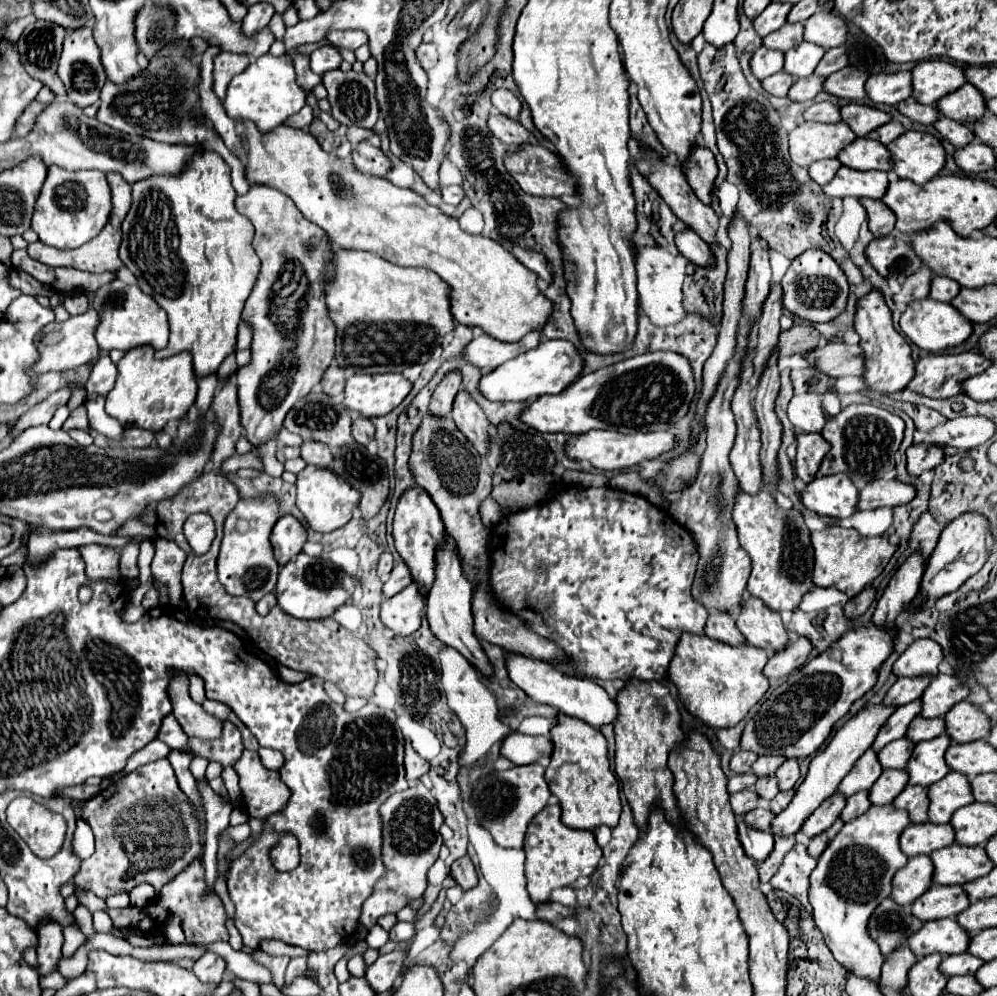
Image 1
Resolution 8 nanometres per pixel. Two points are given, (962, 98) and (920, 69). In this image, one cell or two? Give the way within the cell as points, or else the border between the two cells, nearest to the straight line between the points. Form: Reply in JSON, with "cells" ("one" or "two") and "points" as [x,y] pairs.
{"cells":"two","points":[[935,104],[945,95],[957,91],[966,82]]}

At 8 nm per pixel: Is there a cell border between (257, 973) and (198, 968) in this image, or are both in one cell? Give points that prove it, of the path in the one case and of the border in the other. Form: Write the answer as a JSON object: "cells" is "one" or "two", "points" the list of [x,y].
{"cells":"two","points":[[206,952],[215,952],[220,957],[223,957],[224,961],[226,962],[226,969],[222,974],[222,981]]}

